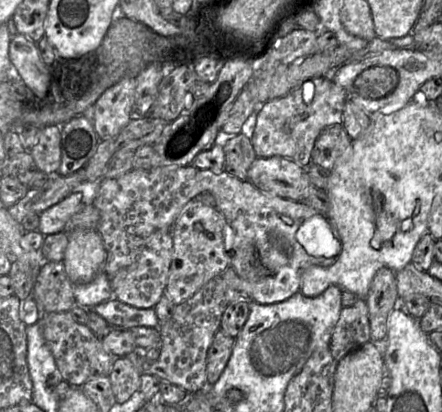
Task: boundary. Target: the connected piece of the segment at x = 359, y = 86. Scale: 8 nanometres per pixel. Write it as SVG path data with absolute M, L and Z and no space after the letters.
M374 66L364 70L355 80L351 95L366 99L379 99L390 94L399 81L398 72L390 66Z

